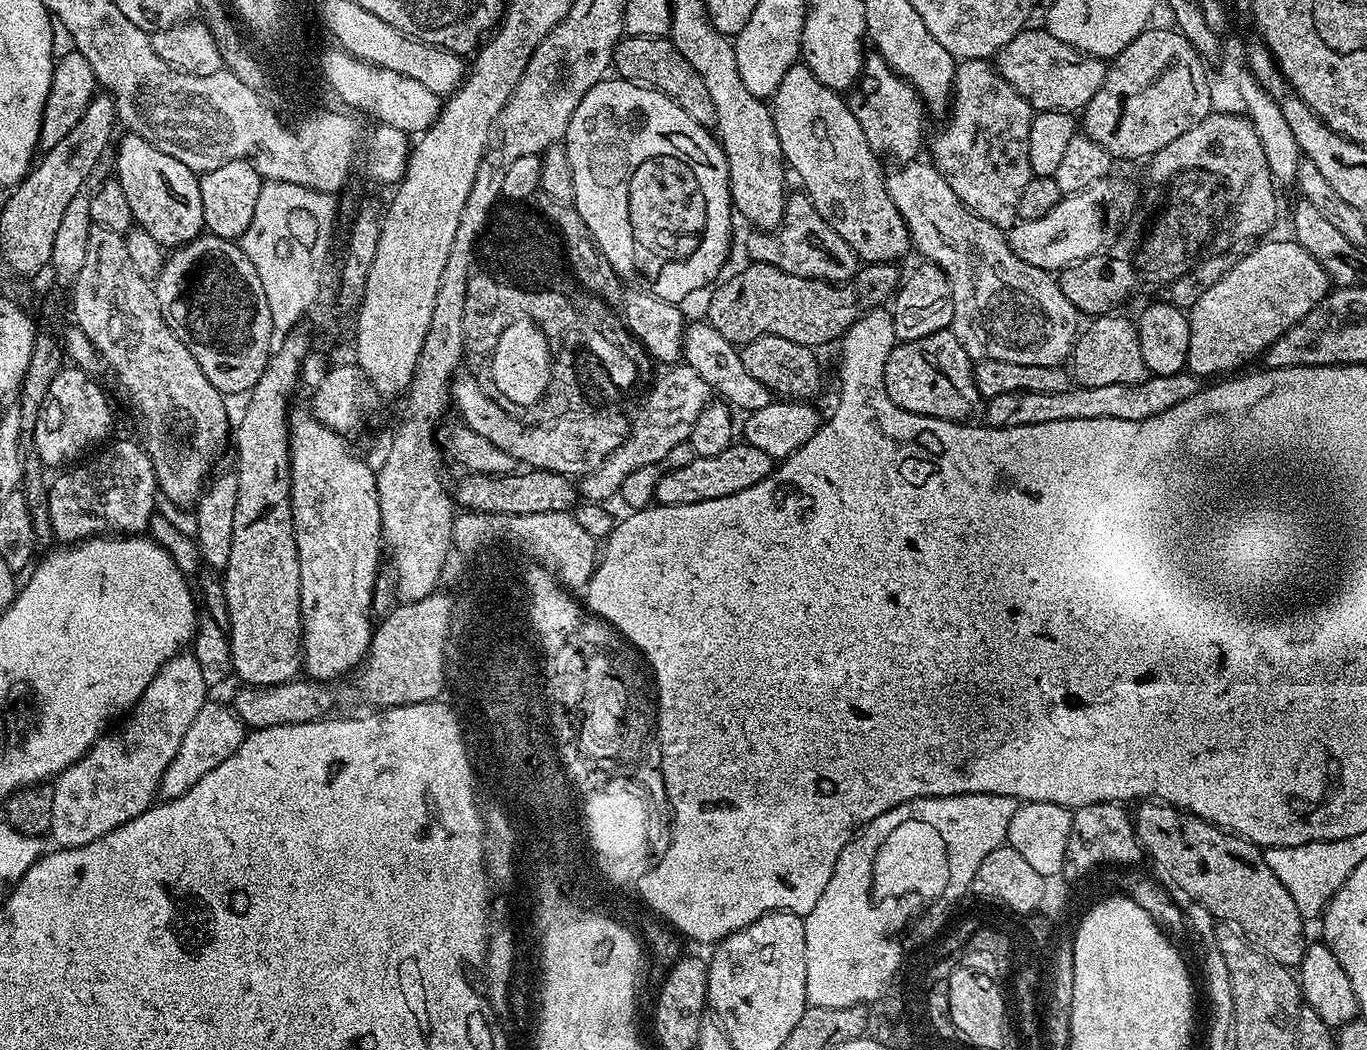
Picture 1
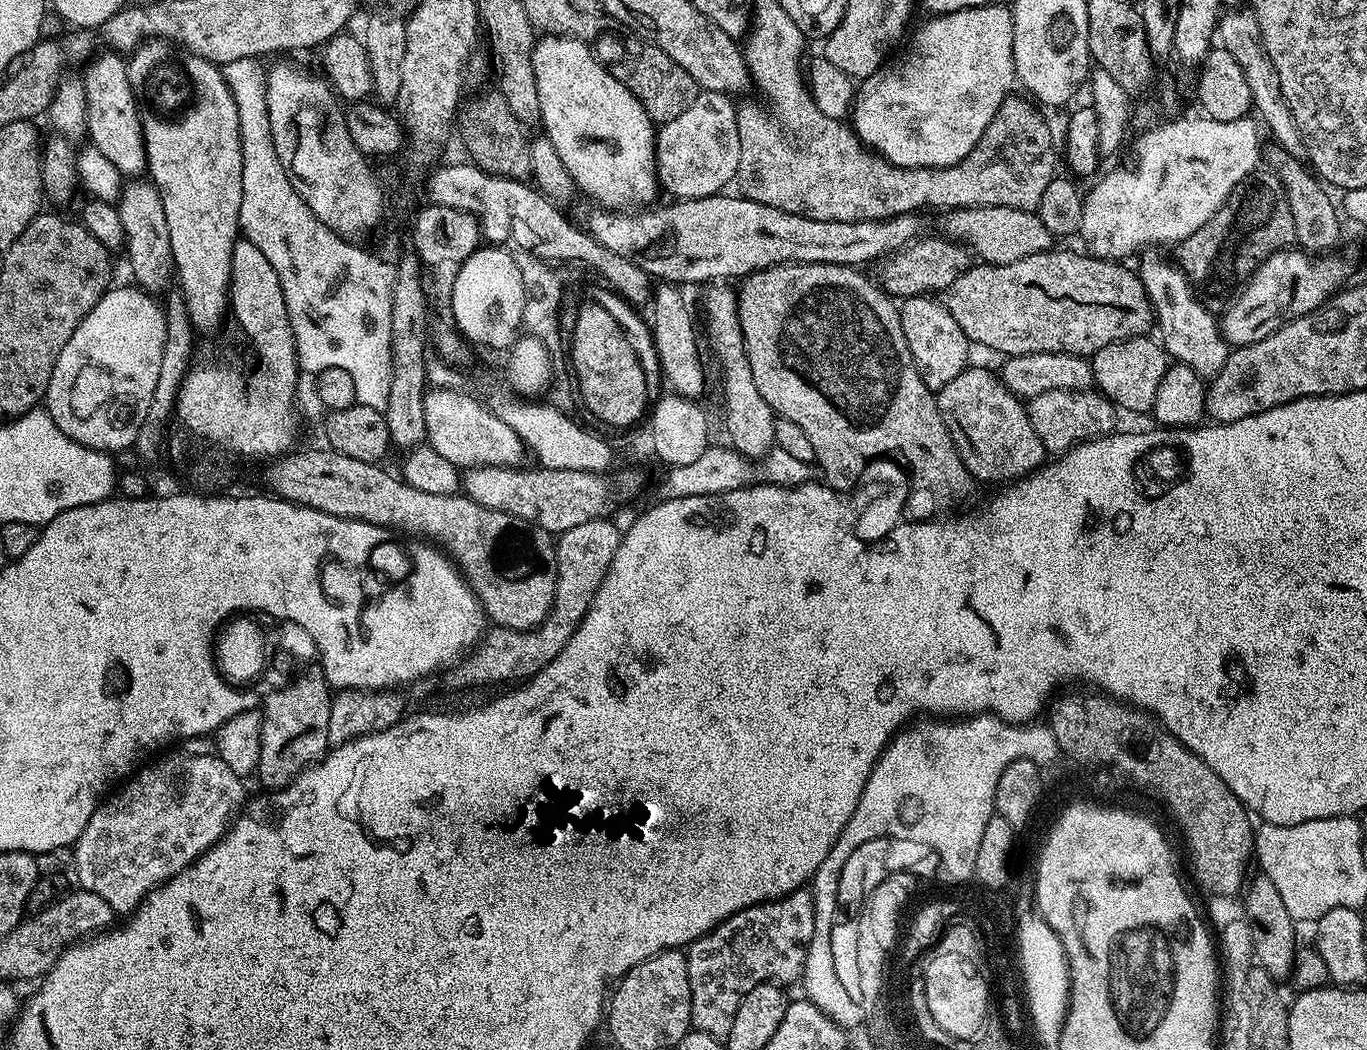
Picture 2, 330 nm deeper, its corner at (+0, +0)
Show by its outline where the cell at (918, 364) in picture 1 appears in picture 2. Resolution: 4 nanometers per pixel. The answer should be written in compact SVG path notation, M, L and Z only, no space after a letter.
M969 366L958 378L939 388L935 397L942 422L946 422L966 470L977 481L989 480L995 486L1004 486L1029 476L1045 463L1042 438L1030 426L1025 401L1011 392L995 371Z

